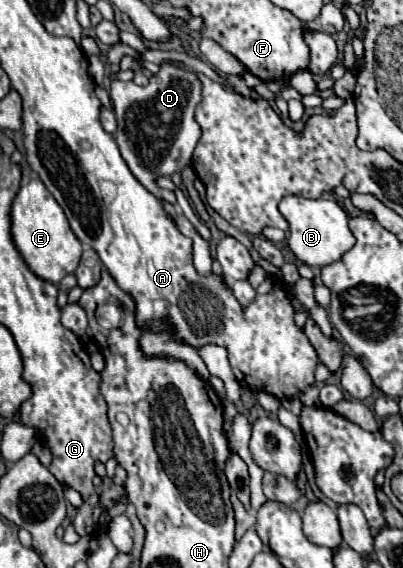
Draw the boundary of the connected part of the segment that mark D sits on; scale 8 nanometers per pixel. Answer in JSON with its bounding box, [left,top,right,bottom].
[109,63,203,203]

